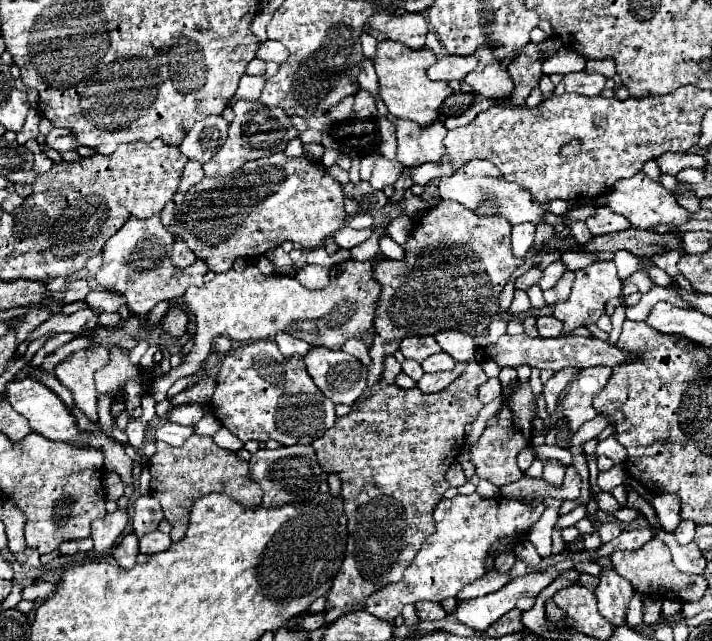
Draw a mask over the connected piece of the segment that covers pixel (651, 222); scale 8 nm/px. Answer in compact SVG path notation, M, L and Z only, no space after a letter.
M637 172L635 176L631 178L625 178L625 180L619 180L607 194L607 206L617 212L617 214L623 214L633 226L637 228L647 228L647 230L653 230L655 226L659 224L667 224L667 226L683 226L687 224L691 218L689 218L689 212L677 204L677 200L673 196L669 196L669 192L655 180L647 178L643 172Z

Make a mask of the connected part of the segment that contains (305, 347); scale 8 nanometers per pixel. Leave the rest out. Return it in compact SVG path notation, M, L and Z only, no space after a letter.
M281 334L281 336L277 336L275 342L277 342L277 346L279 346L279 350L281 350L281 354L283 354L285 358L291 358L291 356L295 356L295 354L299 354L299 356L307 356L307 352L311 350L311 346L309 346L307 342L297 340L297 338L289 336L289 334Z

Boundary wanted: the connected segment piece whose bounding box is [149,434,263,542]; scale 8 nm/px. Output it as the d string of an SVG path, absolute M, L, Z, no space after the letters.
M193 434L183 446L175 448L165 442L157 442L157 452L149 460L149 470L151 470L151 496L161 502L163 514L173 526L171 530L171 540L179 542L185 536L187 522L189 522L189 512L193 502L199 496L219 492L235 502L239 502L243 508L257 508L261 506L261 488L249 480L249 464L239 460L235 452L219 448L209 436L197 436Z

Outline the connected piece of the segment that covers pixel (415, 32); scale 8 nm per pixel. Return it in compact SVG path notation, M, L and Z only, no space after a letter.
M405 12L401 16L395 14L375 14L369 20L369 26L373 30L379 30L389 40L397 40L413 50L419 50L425 46L425 34L427 34L427 22L417 12Z

